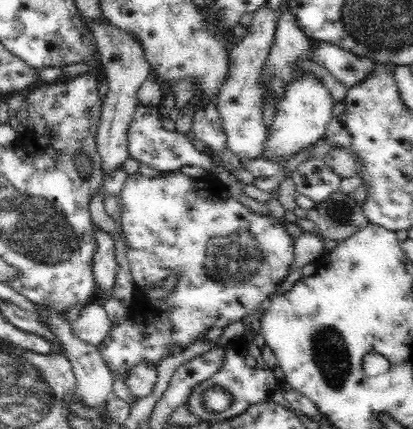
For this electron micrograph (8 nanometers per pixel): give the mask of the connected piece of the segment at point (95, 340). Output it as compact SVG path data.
M99 299L89 302L79 310L77 319L72 321L71 330L83 341L99 346L110 332L111 321Z

